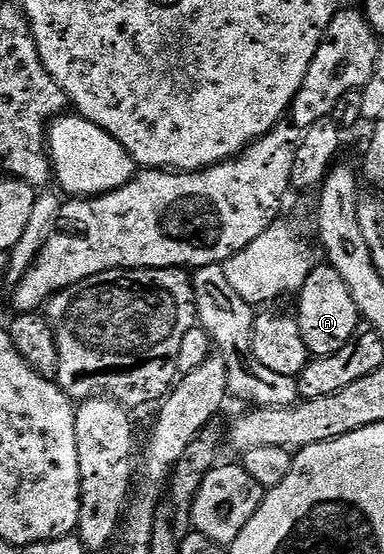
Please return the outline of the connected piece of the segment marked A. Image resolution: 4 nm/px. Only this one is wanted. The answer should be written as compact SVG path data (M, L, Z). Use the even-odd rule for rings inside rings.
M319 263L307 276L301 289L296 293L298 312L296 319L300 326L300 335L304 337L304 346L308 346L311 357L331 356L340 350L340 346L350 343L350 339L360 331L360 317L356 301L348 290L348 285L329 263Z

